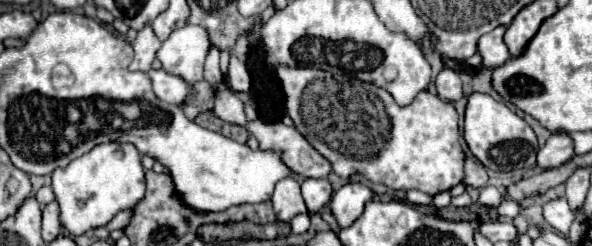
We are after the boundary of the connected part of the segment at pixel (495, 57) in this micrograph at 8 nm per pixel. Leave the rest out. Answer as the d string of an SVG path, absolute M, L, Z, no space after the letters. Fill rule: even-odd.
M500 26L500 28L494 28L492 32L484 34L484 36L478 40L478 52L482 54L486 68L502 66L502 64L510 58L508 46L506 46L504 40L502 40L504 32L506 32L506 26Z

